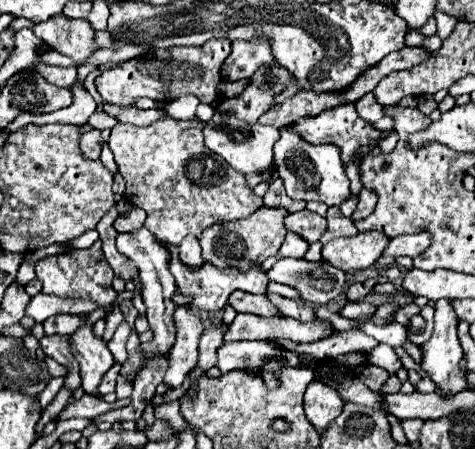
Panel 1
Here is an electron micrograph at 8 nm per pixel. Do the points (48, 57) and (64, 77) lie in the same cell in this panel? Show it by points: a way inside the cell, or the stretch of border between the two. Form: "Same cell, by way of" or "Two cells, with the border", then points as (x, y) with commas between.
Two cells, with the border (37, 61), (40, 61), (42, 64), (47, 64), (48, 66), (77, 67)

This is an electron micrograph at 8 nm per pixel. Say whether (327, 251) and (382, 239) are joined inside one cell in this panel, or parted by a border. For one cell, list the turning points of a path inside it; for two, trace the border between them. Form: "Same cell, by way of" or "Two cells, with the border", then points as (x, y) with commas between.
Same cell, by way of (355, 246)

